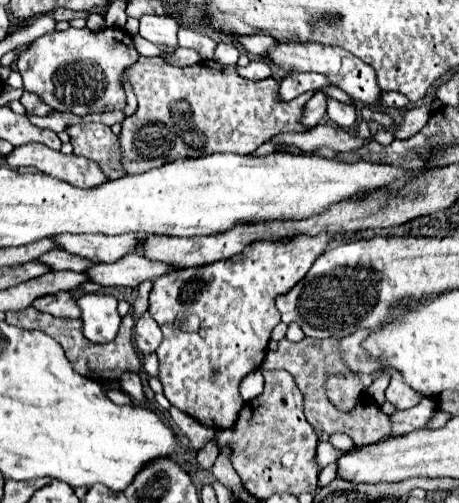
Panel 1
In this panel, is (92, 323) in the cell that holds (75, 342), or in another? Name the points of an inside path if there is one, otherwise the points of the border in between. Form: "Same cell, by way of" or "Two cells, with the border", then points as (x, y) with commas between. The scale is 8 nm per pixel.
Two cells, with the border (80, 319), (82, 334), (88, 340), (98, 344), (105, 344), (114, 340), (121, 326), (121, 319)

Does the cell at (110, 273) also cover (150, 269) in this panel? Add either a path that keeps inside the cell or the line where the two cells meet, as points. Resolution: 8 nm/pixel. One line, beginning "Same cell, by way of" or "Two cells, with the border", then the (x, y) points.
Same cell, by way of (130, 273)

